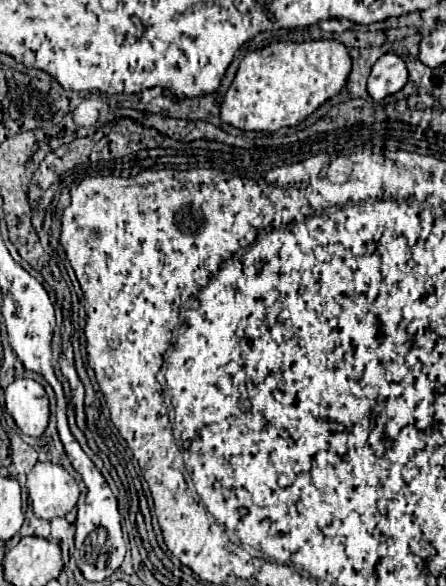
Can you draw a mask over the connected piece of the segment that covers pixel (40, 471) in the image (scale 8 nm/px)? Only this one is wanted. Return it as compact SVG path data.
M50 461L36 463L32 467L26 487L32 499L34 515L46 521L70 513L80 495L76 479L66 469Z

